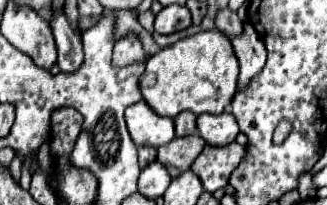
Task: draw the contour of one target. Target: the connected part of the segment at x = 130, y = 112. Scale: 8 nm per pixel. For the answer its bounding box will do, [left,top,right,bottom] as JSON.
[126,100,174,146]

